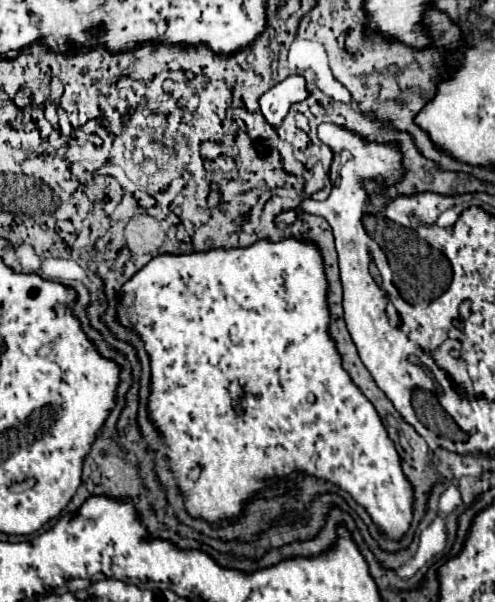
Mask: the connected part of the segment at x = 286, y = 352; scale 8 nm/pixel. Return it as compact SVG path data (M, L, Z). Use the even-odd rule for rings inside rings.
M289 237L289 239L283 239L283 241L267 241L267 239L261 239L261 241L257 241L257 243L253 243L253 245L249 245L249 247L241 247L241 249L237 249L237 247L231 247L231 249L225 249L225 247L219 247L219 249L209 249L209 251L195 251L195 253L185 253L185 255L171 255L171 253L163 253L163 255L157 255L157 257L153 257L153 259L151 259L151 261L149 261L149 263L147 263L147 265L145 265L145 267L143 267L143 269L139 269L139 271L137 271L137 273L135 273L135 275L133 275L133 277L131 277L131 279L129 279L129 281L127 281L127 283L125 283L125 285L123 285L123 287L121 287L121 291L119 291L119 293L121 293L121 299L119 299L119 303L117 303L117 321L119 321L119 323L121 323L121 325L123 325L123 327L129 327L129 329L135 329L135 331L137 331L137 335L139 335L139 337L141 337L141 341L143 341L143 343L145 343L145 351L147 351L147 355L149 355L149 361L151 361L151 381L149 381L149 403L147 403L147 411L149 411L149 419L151 419L151 423L153 423L153 427L155 427L155 429L157 429L157 431L159 431L159 433L161 433L161 437L163 437L163 439L165 439L165 443L167 443L167 451L169 451L169 471L171 471L171 477L173 477L173 479L176 479L176 481L177 481L177 483L178 483L178 487L179 487L179 491L181 491L181 495L183 495L183 503L184 503L184 505L185 505L185 511L187 511L187 513L189 513L189 515L191 515L191 517L197 517L197 519L203 519L203 521L207 521L207 523L211 523L211 525L215 525L215 527L221 527L221 525L227 525L227 523L233 523L233 521L235 521L235 519L239 519L239 517L241 517L241 513L243 513L243 509L245 509L245 505L247 505L247 503L251 503L251 501L253 501L253 497L255 497L255 493L259 493L259 491L265 491L265 489L269 489L269 487L281 487L281 485L283 485L283 487L287 487L287 493L289 493L289 495L293 495L293 497L297 497L297 491L299 491L299 489L297 489L297 487L295 487L295 483L293 483L293 481L289 481L289 475L291 475L291 473L303 473L303 475L311 475L311 477L317 477L317 479L325 479L325 481L329 481L329 483L333 483L333 485L337 485L337 487L339 487L339 489L343 489L343 491L347 491L347 493L349 493L349 495L351 495L351 497L353 497L353 501L355 501L355 503L359 503L359 505L363 505L363 507L365 507L365 511L367 511L367 513L369 513L369 517L371 517L371 519L373 519L373 523L375 523L375 525L377 525L377 529L379 529L379 533L381 533L381 535L385 535L385 537L387 537L387 539L393 539L393 541L401 541L401 539L403 539L403 537L405 537L405 533L407 533L407 531L409 531L409 525L411 525L411 519L413 519L413 501L415 501L415 495L413 495L413 485L411 485L411 481L409 481L409 479L407 479L407 477L405 477L405 473L403 473L403 469L401 469L401 459L399 459L399 453L397 453L397 449L395 449L395 443L393 443L393 441L391 441L391 437L389 437L389 433L387 433L387 429L385 429L385 425L383 425L383 421L381 421L381 417L379 417L379 413L377 413L377 411L375 411L375 407L373 407L373 403L371 403L371 401L369 401L369 399L367 399L367 397L365 397L365 395L363 395L363 393L361 393L361 389L359 389L359 387L357 387L357 385L355 385L355 383L353 383L353 381L351 381L351 377L349 377L349 373L347 373L347 371L345 371L345 369L343 369L343 365L341 365L341 355L339 355L339 351L337 351L337 347L335 347L335 341L333 341L333 337L331 337L331 335L329 335L329 325L331 325L331 317L329 317L329 305L327 305L327 289L329 289L329 283L327 283L327 277L325 277L325 269L323 269L323 257L321 257L321 251L319 251L319 247L317 247L317 245L315 245L315 243L313 243L313 241L305 241L305 239L297 239L297 237ZM193 469L199 469L199 477L197 477L197 479L198 479L198 481L197 481L197 479L193 479L193 477L191 477L191 471L193 471Z

